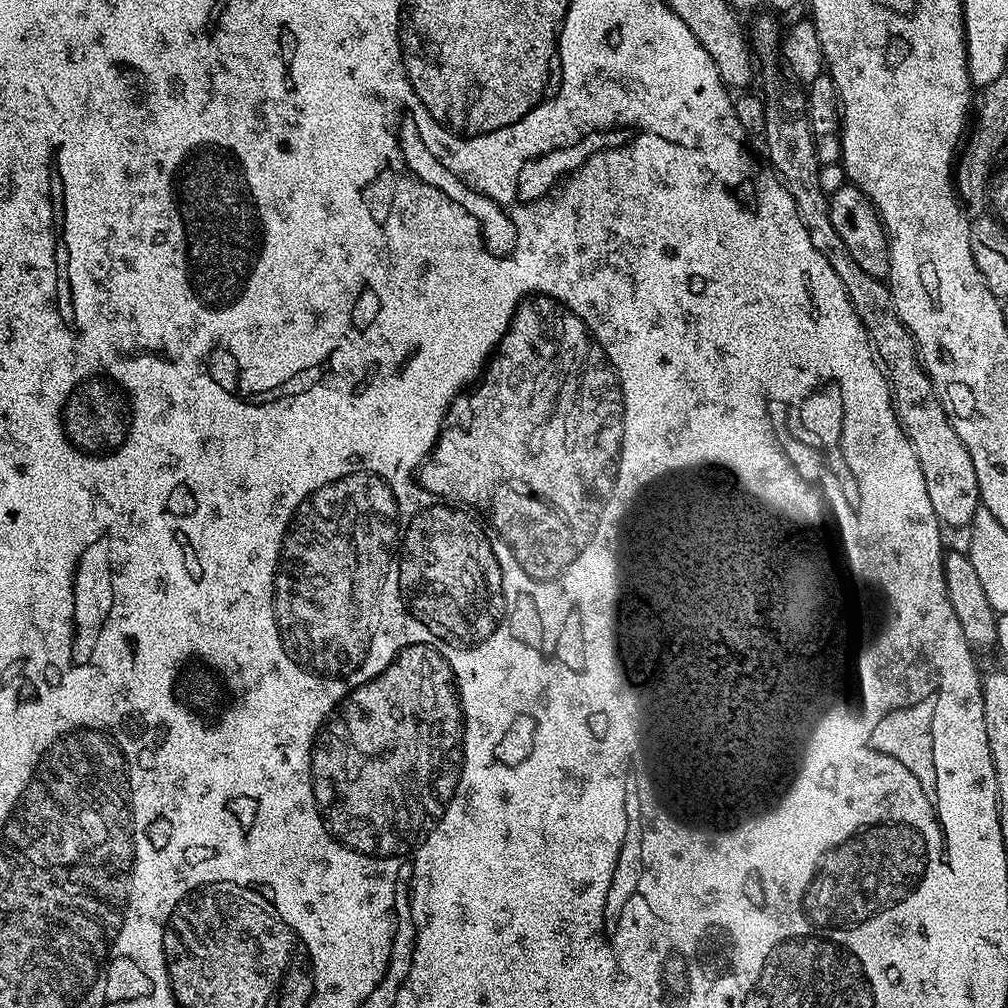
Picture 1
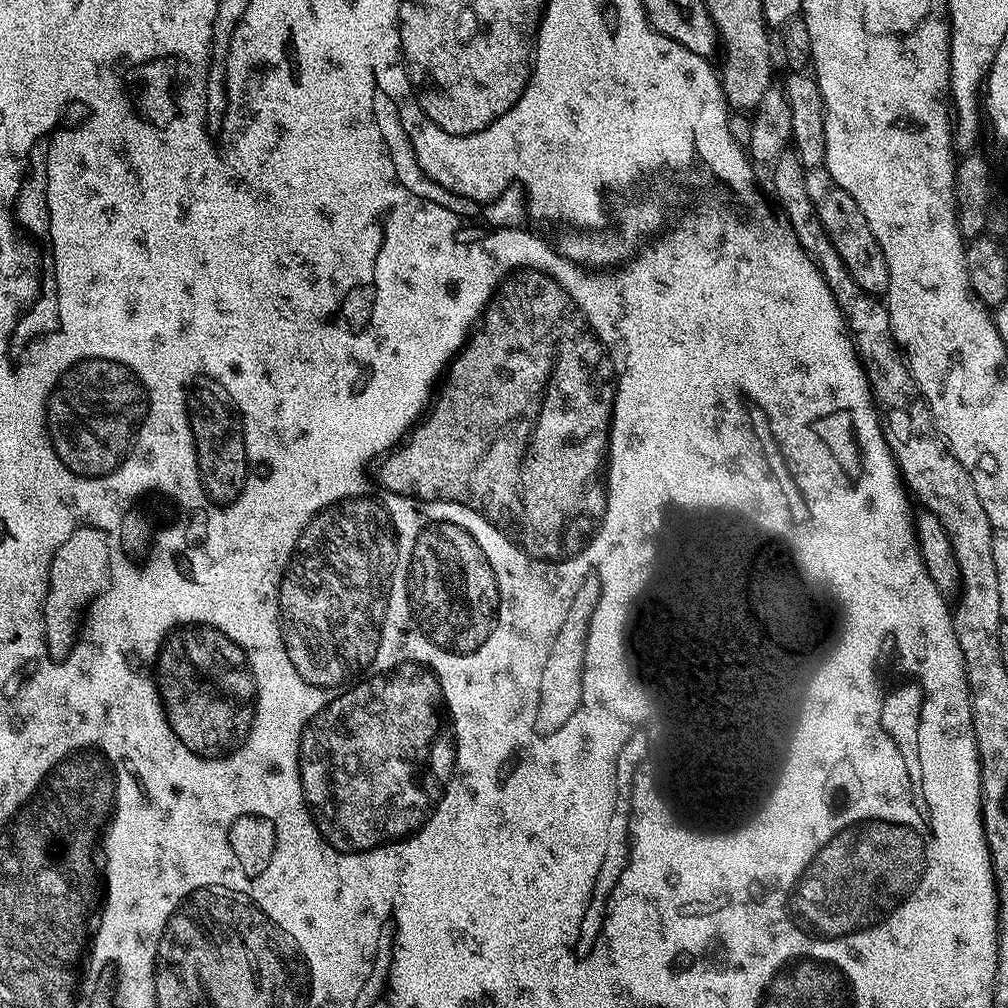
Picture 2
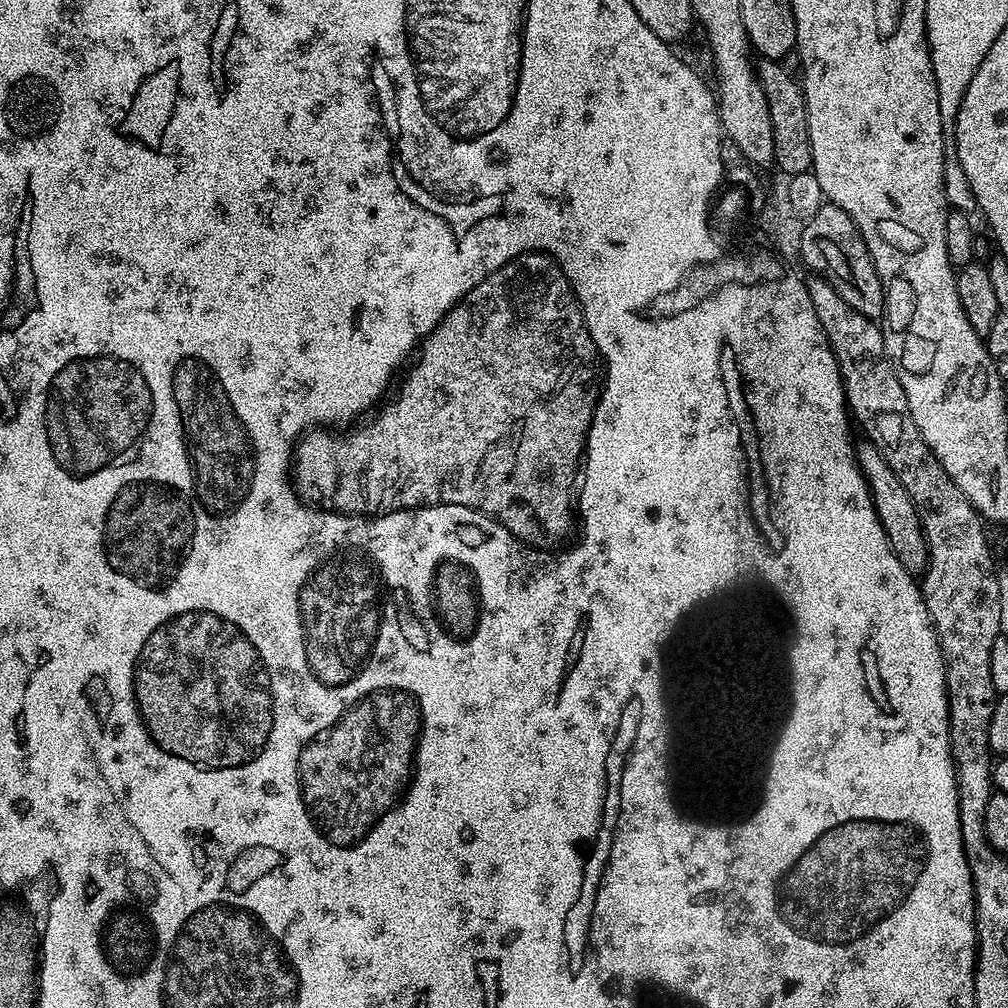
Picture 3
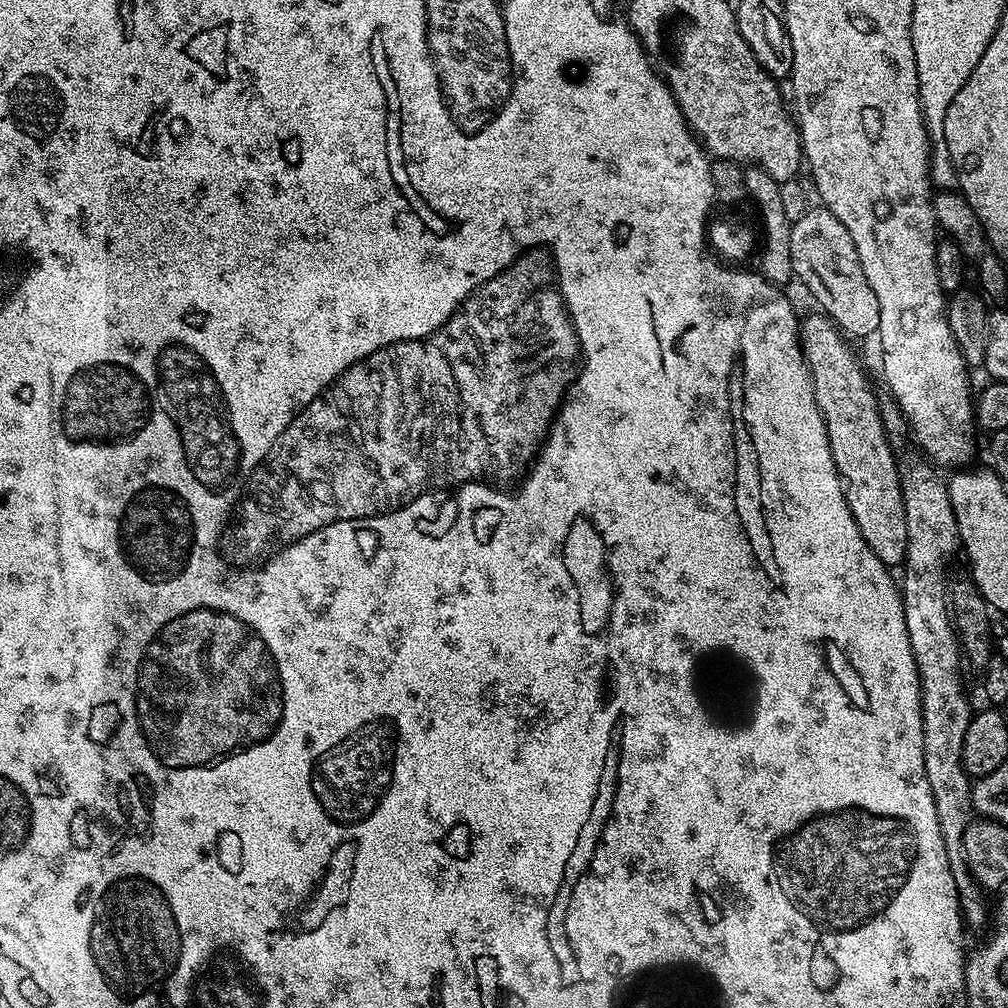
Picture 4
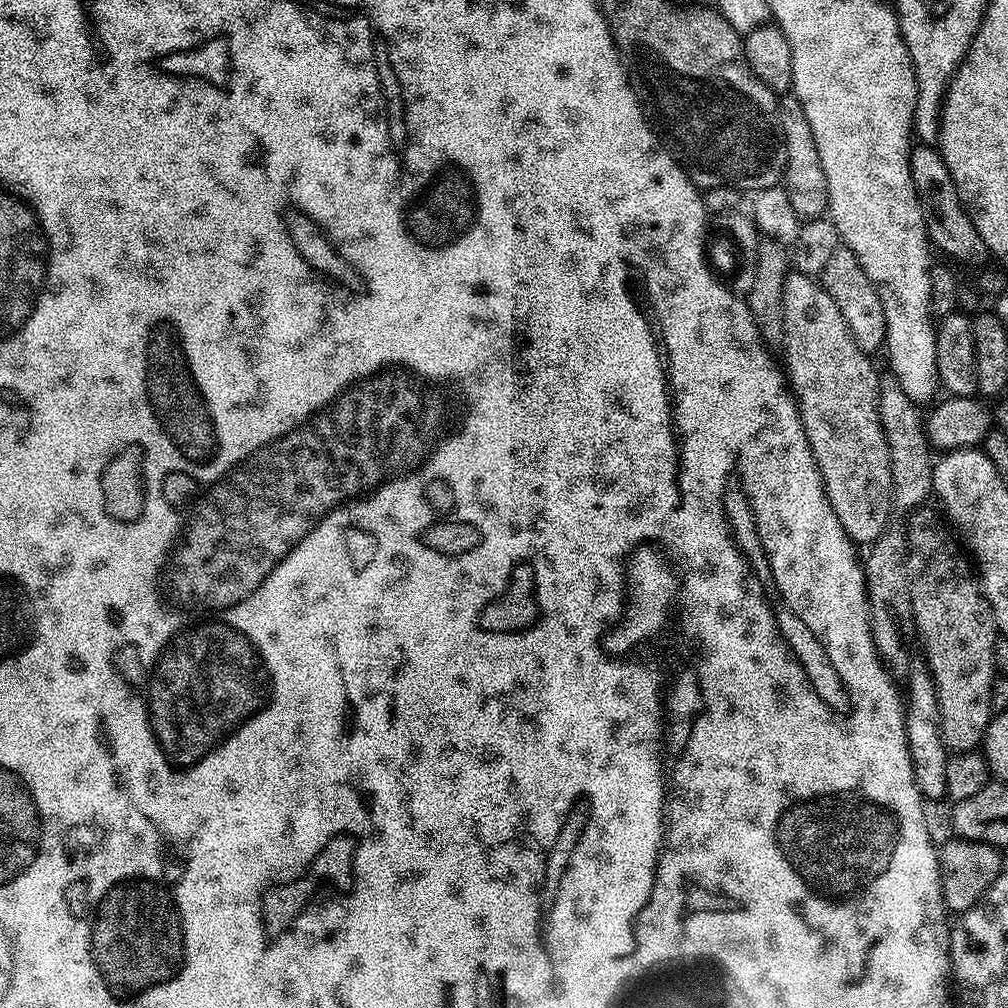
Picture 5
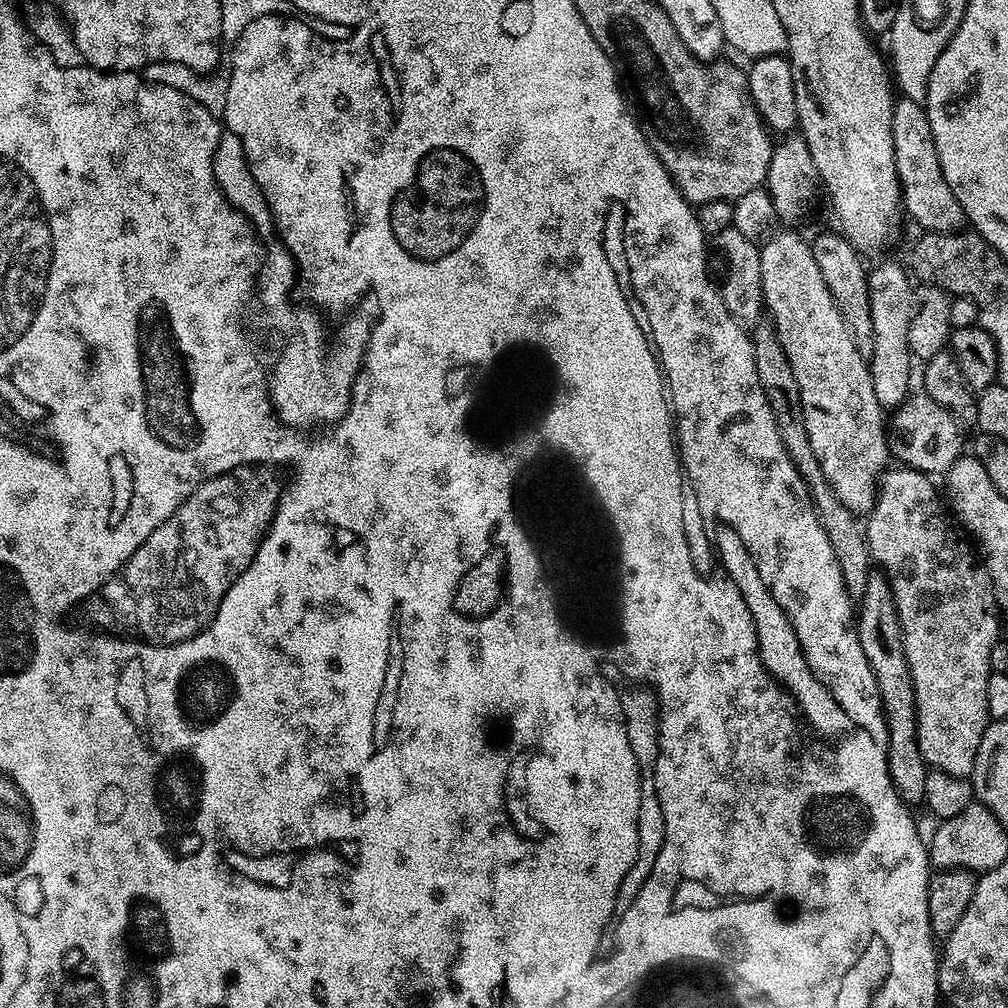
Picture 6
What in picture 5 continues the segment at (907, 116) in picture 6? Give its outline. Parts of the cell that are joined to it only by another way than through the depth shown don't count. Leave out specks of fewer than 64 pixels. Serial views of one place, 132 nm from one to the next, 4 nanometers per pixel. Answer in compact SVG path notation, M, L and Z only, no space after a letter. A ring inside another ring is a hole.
M923 142L917 143L908 161L910 162L910 178L914 178L914 190L922 206L931 247L935 251L937 248L938 251L945 252L949 256L947 257L949 261L957 260L960 264L987 265L990 253L986 242L982 242L982 234L974 230L974 222L970 222L970 214L966 214L962 198L958 198L954 178L950 178L950 170L942 158L939 147Z

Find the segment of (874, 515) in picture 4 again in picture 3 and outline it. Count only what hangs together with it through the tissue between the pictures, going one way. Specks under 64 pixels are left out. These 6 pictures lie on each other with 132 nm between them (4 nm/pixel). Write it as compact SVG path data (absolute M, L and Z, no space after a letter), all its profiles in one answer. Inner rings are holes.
M867 438L861 441L856 444L856 460L860 463L860 473L864 475L864 480L868 483L868 490L872 493L876 513L886 530L886 538L894 550L894 558L902 562L907 572L923 573L928 566L928 540L924 536L924 528L920 525L914 502L910 494L906 494L902 482L898 482L898 474L890 470L886 458L882 458L882 454L875 448L872 441Z

